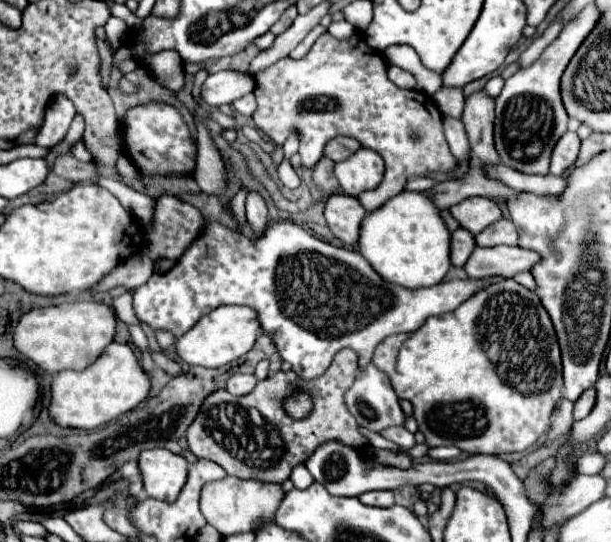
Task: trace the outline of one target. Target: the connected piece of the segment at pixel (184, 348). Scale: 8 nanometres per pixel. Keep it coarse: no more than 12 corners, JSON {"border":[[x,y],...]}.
{"border":[[222,305],[176,341],[188,365],[218,369],[260,335],[250,307]]}

